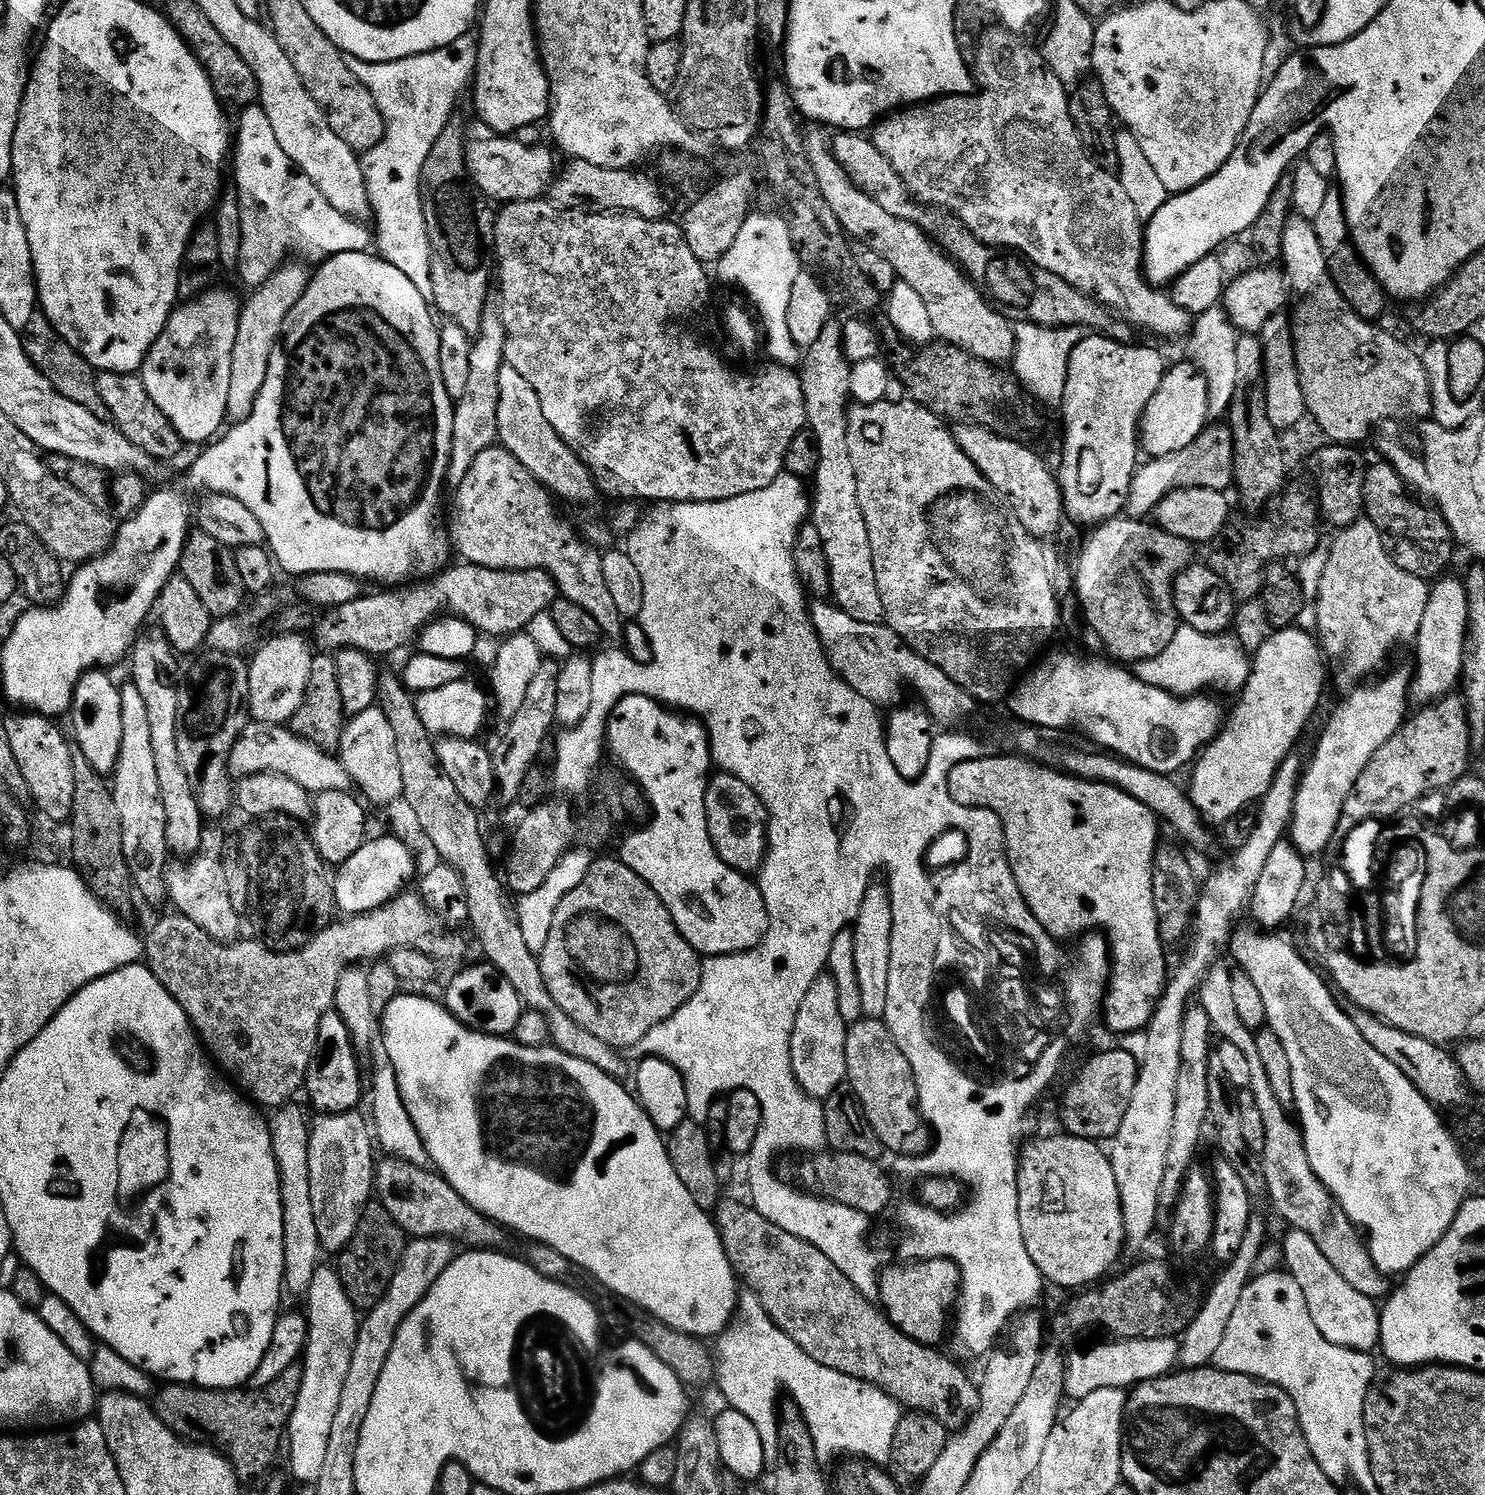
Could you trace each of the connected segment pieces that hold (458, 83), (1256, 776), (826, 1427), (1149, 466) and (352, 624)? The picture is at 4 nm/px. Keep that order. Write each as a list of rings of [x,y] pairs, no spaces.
[[[469,34],[458,38],[450,46],[445,48],[439,48],[433,52],[427,52],[426,54],[418,54],[417,56],[411,56],[410,58],[402,58],[401,60],[395,60],[394,62],[382,62],[381,64],[371,64],[365,60],[353,60],[349,59],[348,65],[350,70],[354,70],[354,74],[358,74],[358,78],[365,84],[370,90],[370,94],[374,94],[374,98],[378,102],[378,110],[382,110],[384,115],[384,121],[388,124],[388,133],[384,135],[384,141],[380,144],[379,148],[371,148],[368,152],[363,153],[362,163],[364,165],[364,176],[368,180],[368,202],[370,205],[371,215],[376,215],[376,228],[380,231],[380,249],[378,249],[379,255],[391,262],[394,266],[398,266],[398,270],[402,270],[402,274],[406,274],[406,278],[410,278],[410,282],[414,282],[414,286],[418,286],[418,290],[423,296],[431,297],[434,290],[434,282],[432,281],[432,239],[428,233],[428,223],[426,222],[426,214],[424,213],[424,198],[422,195],[422,177],[424,174],[424,167],[426,162],[430,158],[430,152],[434,150],[434,144],[438,142],[438,138],[442,134],[445,127],[448,124],[453,123],[454,116],[452,111],[456,108],[456,103],[460,100],[460,91],[464,87],[473,83],[476,74],[476,59],[480,53],[478,47],[478,40],[475,35]]]
[[[1299,626],[1291,628],[1278,628],[1270,631],[1268,637],[1262,642],[1262,646],[1251,657],[1250,663],[1252,665],[1252,672],[1248,675],[1246,686],[1241,688],[1238,693],[1240,701],[1236,704],[1236,709],[1230,712],[1230,715],[1225,719],[1220,732],[1214,737],[1211,744],[1201,751],[1198,759],[1195,761],[1192,772],[1192,788],[1190,787],[1190,795],[1192,798],[1192,805],[1202,813],[1205,821],[1209,825],[1224,824],[1227,820],[1232,820],[1239,814],[1243,808],[1248,808],[1255,805],[1257,802],[1263,800],[1264,795],[1268,792],[1274,780],[1274,774],[1278,774],[1278,766],[1282,766],[1282,762],[1286,757],[1293,755],[1296,742],[1299,740],[1300,735],[1303,734],[1307,728],[1308,723],[1312,720],[1312,715],[1316,712],[1316,707],[1320,704],[1320,699],[1324,696],[1324,663],[1326,657],[1320,647],[1320,641],[1311,631],[1305,630]]]
[[[747,1290],[741,1291],[738,1296],[738,1315],[729,1324],[726,1331],[718,1337],[720,1352],[715,1357],[716,1378],[715,1383],[720,1384],[720,1392],[731,1411],[746,1414],[750,1422],[756,1424],[760,1435],[768,1438],[770,1434],[779,1433],[780,1422],[775,1415],[772,1416],[766,1409],[760,1408],[760,1396],[776,1396],[785,1387],[794,1395],[794,1402],[800,1407],[804,1415],[806,1426],[814,1438],[816,1453],[821,1461],[828,1462],[835,1456],[856,1456],[857,1461],[884,1466],[892,1459],[894,1434],[900,1425],[902,1415],[901,1405],[897,1404],[893,1396],[888,1396],[881,1388],[867,1384],[865,1380],[841,1377],[838,1370],[830,1370],[830,1366],[822,1366],[822,1362],[814,1362],[802,1346],[798,1346],[782,1329],[766,1314],[762,1302],[758,1302],[758,1294]]]
[[[1209,426],[1193,444],[1186,446],[1186,450],[1145,461],[1137,467],[1130,486],[1126,512],[1132,518],[1151,517],[1169,492],[1196,487],[1227,493],[1234,484],[1234,442],[1227,426]]]
[[[467,562],[453,563],[443,572],[417,583],[415,586],[400,586],[395,590],[380,590],[377,596],[365,594],[354,602],[346,602],[346,606],[338,606],[325,611],[318,621],[314,632],[314,644],[317,649],[328,654],[335,654],[342,648],[357,648],[377,658],[388,656],[408,643],[415,641],[433,620],[439,620],[445,614],[452,618],[465,620],[477,633],[488,636],[507,638],[523,633],[540,615],[551,609],[552,603],[558,598],[556,579],[546,570],[522,570],[507,572],[483,568]]]

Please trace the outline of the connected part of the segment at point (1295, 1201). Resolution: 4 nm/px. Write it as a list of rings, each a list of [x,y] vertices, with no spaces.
[[[1220,962],[1215,964],[1200,987],[1198,1004],[1206,1010],[1206,1018],[1210,1018],[1213,1033],[1223,1043],[1238,1046],[1238,1050],[1246,1054],[1250,1065],[1250,1090],[1254,1094],[1254,1102],[1258,1102],[1262,1122],[1266,1122],[1266,1150],[1262,1153],[1262,1159],[1268,1187],[1267,1199],[1272,1200],[1277,1214],[1288,1223],[1289,1229],[1305,1232],[1310,1234],[1310,1238],[1314,1238],[1314,1246],[1322,1250],[1326,1262],[1330,1262],[1330,1266],[1334,1266],[1334,1270],[1338,1270],[1338,1274],[1342,1274],[1342,1278],[1346,1278],[1346,1282],[1350,1282],[1354,1290],[1366,1294],[1374,1301],[1383,1301],[1390,1292],[1389,1277],[1374,1266],[1365,1237],[1350,1222],[1340,1204],[1329,1194],[1310,1166],[1310,1158],[1304,1145],[1304,1133],[1299,1123],[1293,1117],[1292,1120],[1288,1117],[1289,1109],[1278,1102],[1270,1086],[1270,1078],[1266,1078],[1266,1069],[1262,1067],[1262,1057],[1258,1054],[1256,1032],[1247,1028],[1242,1023],[1242,1017],[1238,1015],[1233,997],[1232,974],[1231,967],[1223,968],[1223,963]]]

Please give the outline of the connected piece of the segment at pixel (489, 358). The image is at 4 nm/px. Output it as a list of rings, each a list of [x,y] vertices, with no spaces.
[[[489,310],[484,313],[480,331],[475,335],[470,356],[470,382],[466,386],[466,394],[455,401],[456,417],[454,430],[456,437],[452,440],[453,453],[448,467],[447,483],[459,486],[462,478],[470,474],[470,466],[474,466],[474,458],[482,454],[482,450],[493,447],[497,443],[498,430],[498,402],[500,401],[500,387],[498,378],[506,366],[504,347],[508,341],[508,331],[504,328],[504,317],[499,311]]]

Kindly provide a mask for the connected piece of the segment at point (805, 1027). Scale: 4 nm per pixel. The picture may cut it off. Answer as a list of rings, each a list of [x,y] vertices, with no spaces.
[[[822,974],[810,986],[810,991],[806,994],[806,999],[798,1010],[798,1018],[794,1022],[792,1031],[792,1065],[796,1081],[802,1086],[806,1095],[811,1096],[813,1100],[825,1101],[834,1090],[845,1087],[848,1079],[846,1070],[846,1040],[850,1025],[842,1018],[841,1011],[838,1010],[838,986],[830,974]]]

